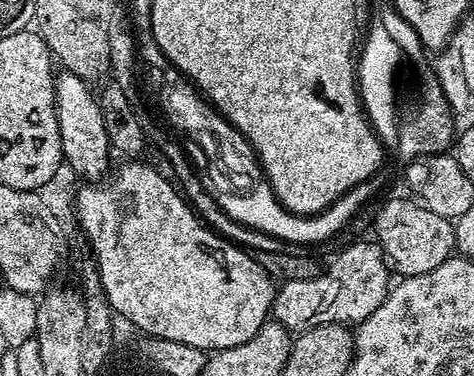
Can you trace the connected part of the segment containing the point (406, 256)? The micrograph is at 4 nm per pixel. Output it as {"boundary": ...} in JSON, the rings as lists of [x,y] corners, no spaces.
{"boundary":[[[405,198],[388,200],[374,219],[374,231],[378,234],[376,242],[392,264],[393,270],[397,274],[399,271],[402,277],[436,269],[436,265],[451,258],[456,247],[455,224],[451,220],[440,217],[440,213],[432,213],[432,209],[422,206],[413,198]]]}

